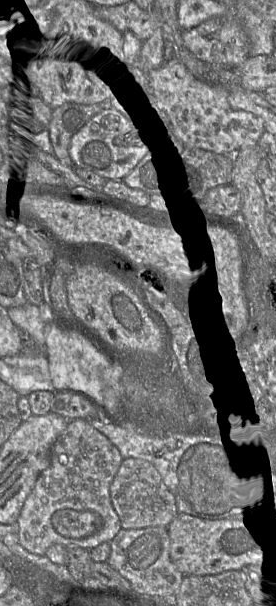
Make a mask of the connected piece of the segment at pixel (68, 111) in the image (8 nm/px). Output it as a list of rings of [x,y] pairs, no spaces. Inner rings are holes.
[[[64,102],[56,105],[50,128],[54,139],[54,151],[69,167],[76,167],[69,155],[72,136],[84,126],[94,115],[107,108],[111,102],[81,104]]]

